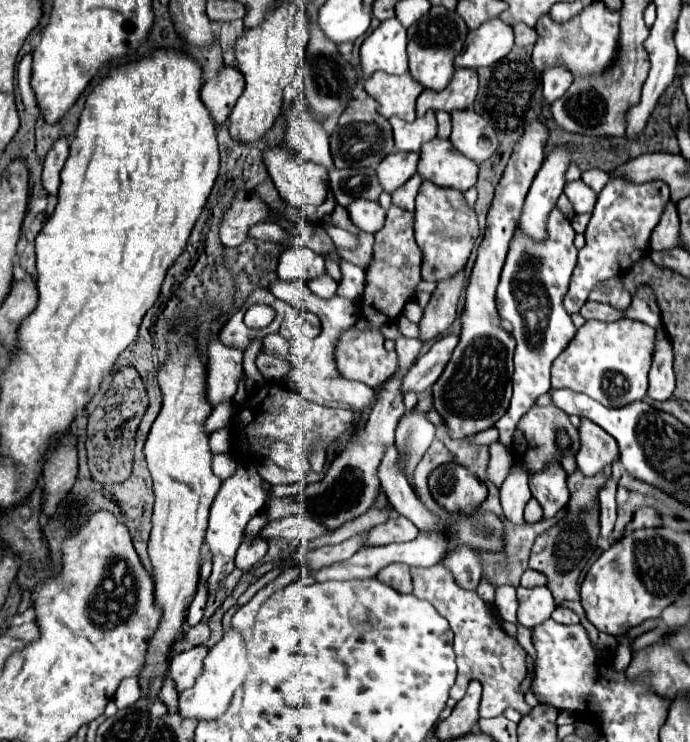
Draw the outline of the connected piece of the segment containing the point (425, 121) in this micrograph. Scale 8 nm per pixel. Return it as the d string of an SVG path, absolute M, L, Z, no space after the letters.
M434 110L426 112L422 118L416 118L414 122L406 122L398 116L392 116L390 124L394 130L396 148L404 152L418 152L422 144L426 144L428 140L434 140L438 132Z

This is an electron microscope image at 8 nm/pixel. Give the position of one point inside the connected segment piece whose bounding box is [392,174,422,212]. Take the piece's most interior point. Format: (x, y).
(404, 197)

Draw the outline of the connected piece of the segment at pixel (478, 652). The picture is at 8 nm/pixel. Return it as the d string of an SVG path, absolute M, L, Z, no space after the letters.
M434 564L430 568L412 568L414 576L414 594L422 600L428 600L440 616L450 622L450 628L456 636L454 652L458 662L458 678L452 690L452 698L460 700L466 694L470 680L480 680L484 686L480 718L500 716L506 708L518 710L522 716L530 714L530 706L518 692L520 682L526 678L526 652L508 636L502 628L498 628L484 604L484 600L476 592L462 592L450 578L450 572L442 564Z

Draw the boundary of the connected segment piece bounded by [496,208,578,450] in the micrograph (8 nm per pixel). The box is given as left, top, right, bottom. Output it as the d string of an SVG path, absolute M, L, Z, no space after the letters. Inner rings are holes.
M558 208L550 212L548 220L548 240L546 244L534 244L526 240L526 236L516 234L510 242L510 252L500 276L500 286L496 292L496 304L500 318L512 322L512 336L516 340L514 352L514 394L508 412L496 422L502 444L510 450L510 436L514 436L514 428L522 414L530 410L540 394L546 394L550 386L550 366L554 358L566 350L566 346L576 336L578 328L572 318L566 316L562 308L562 298L568 292L570 276L576 266L576 246L574 246L574 228L570 220L566 220Z

